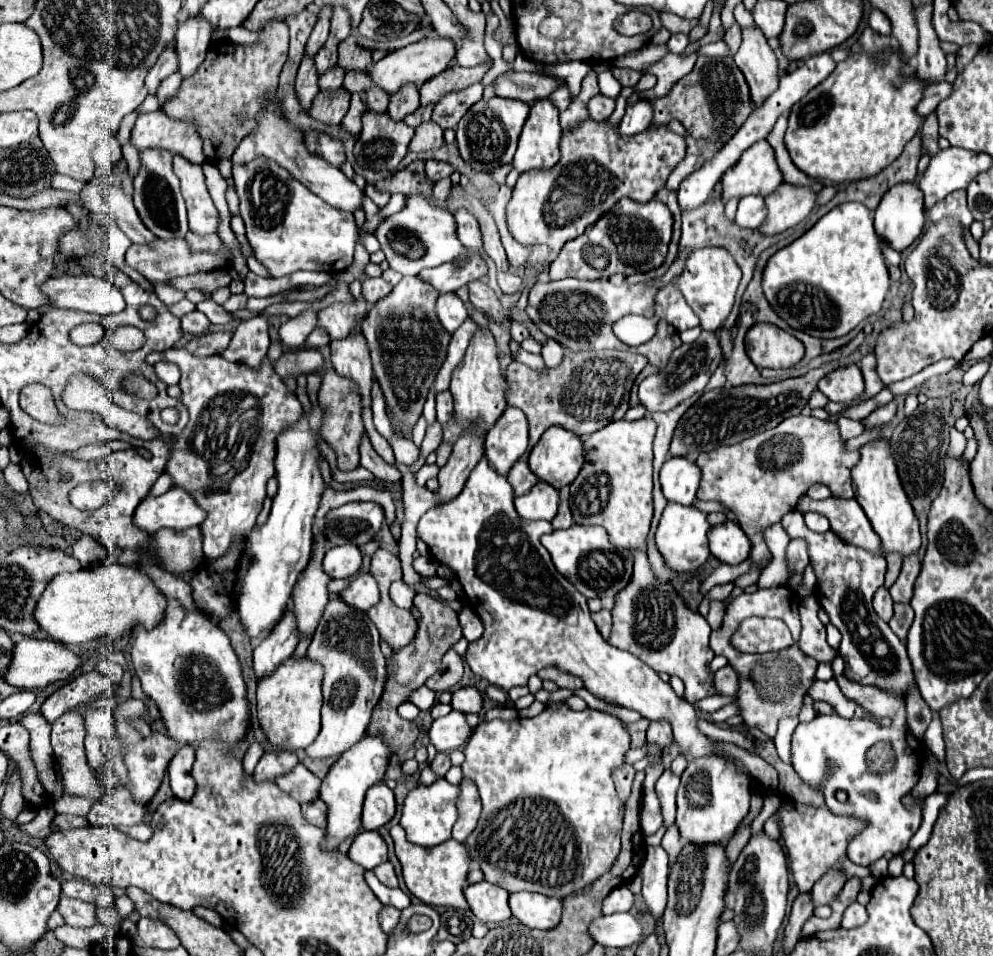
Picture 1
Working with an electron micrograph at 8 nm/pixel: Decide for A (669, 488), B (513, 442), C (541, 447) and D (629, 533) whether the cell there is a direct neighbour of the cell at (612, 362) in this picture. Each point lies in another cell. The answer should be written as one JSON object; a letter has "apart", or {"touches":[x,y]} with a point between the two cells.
{"A":"apart","B":{"touches":[526,421]},"C":{"touches":[559,426]},"D":{"touches":[603,427]}}

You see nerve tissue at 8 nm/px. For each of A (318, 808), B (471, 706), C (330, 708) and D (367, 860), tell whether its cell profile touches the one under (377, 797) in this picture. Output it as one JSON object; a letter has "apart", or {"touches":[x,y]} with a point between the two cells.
{"A":"apart","B":"apart","C":"apart","D":{"touches":[368,830]}}

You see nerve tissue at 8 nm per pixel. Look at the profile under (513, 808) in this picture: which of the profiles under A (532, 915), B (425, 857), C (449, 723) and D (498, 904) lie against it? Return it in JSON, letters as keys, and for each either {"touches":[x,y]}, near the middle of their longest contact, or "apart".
{"A":{"touches":[538,892]},"B":{"touches":[467,850]},"C":{"touches":[469,738]},"D":{"touches":[498,886]}}

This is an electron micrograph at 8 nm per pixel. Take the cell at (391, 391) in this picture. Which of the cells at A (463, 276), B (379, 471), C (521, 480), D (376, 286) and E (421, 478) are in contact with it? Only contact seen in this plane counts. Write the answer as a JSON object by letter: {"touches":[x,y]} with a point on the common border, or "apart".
{"A":{"touches":[428,284]},"B":"apart","C":"apart","D":{"touches":[382,298]},"E":"apart"}

